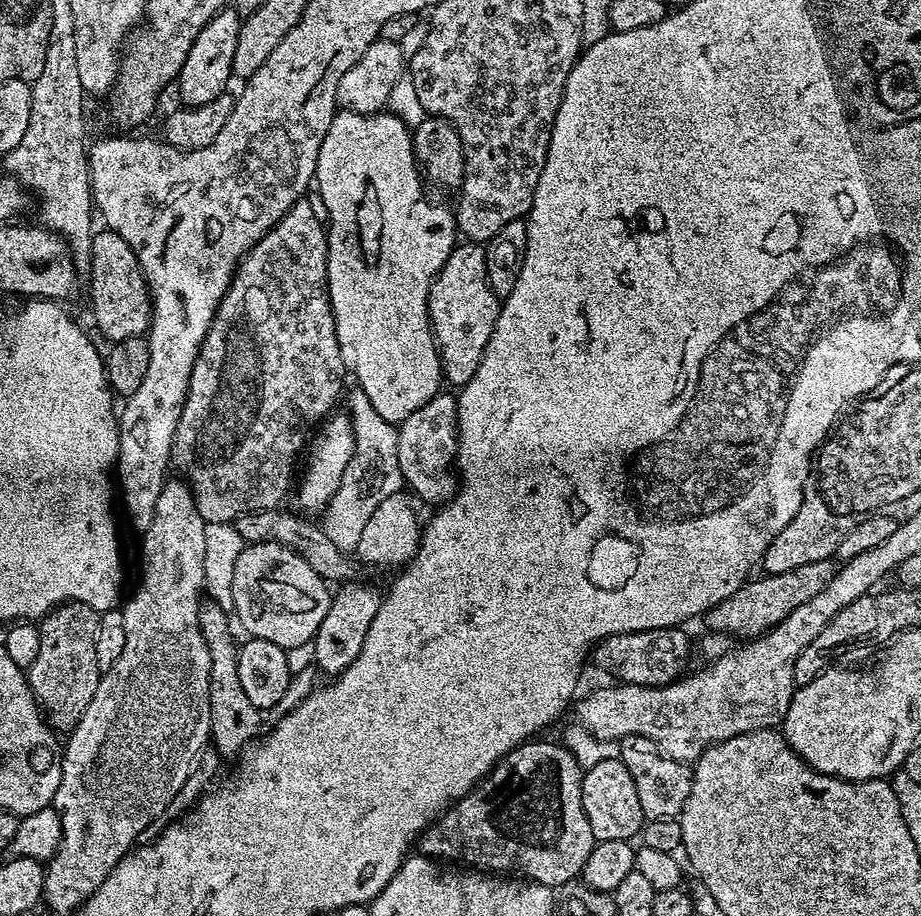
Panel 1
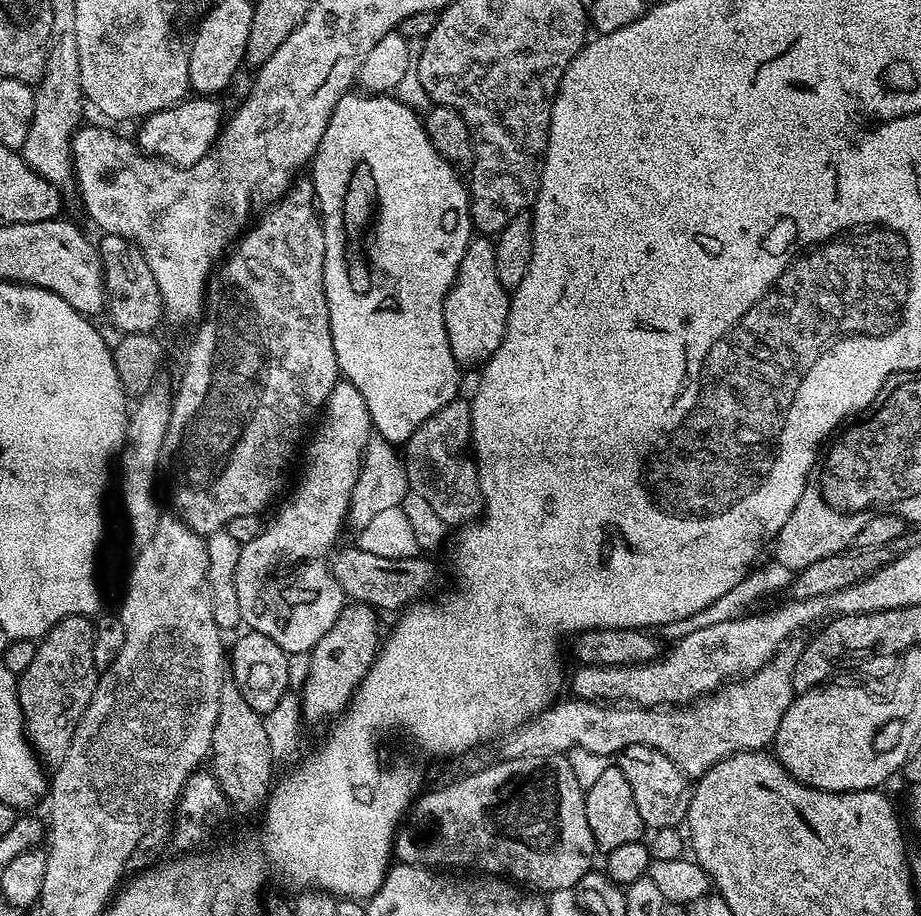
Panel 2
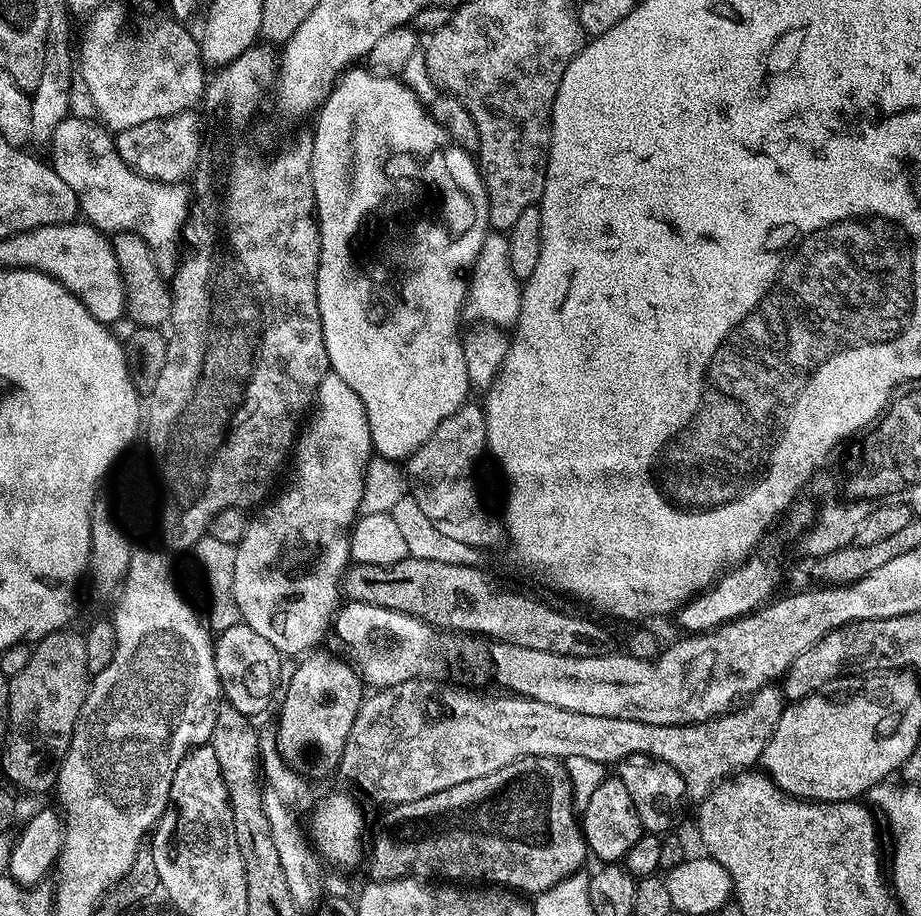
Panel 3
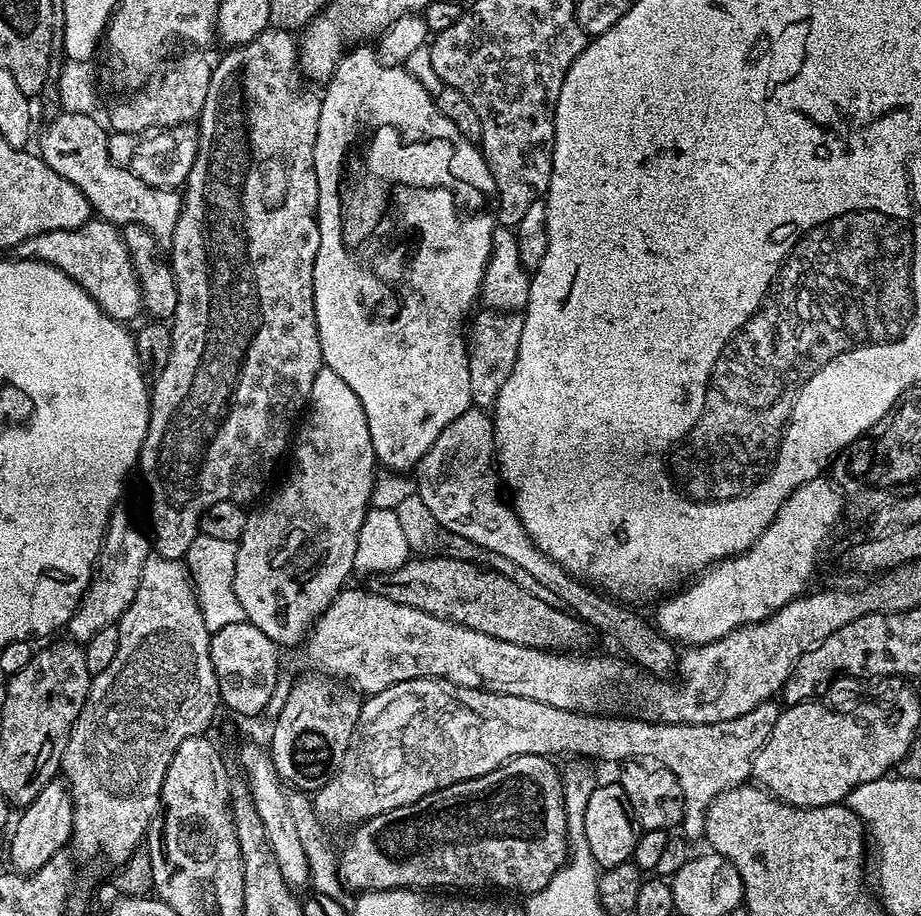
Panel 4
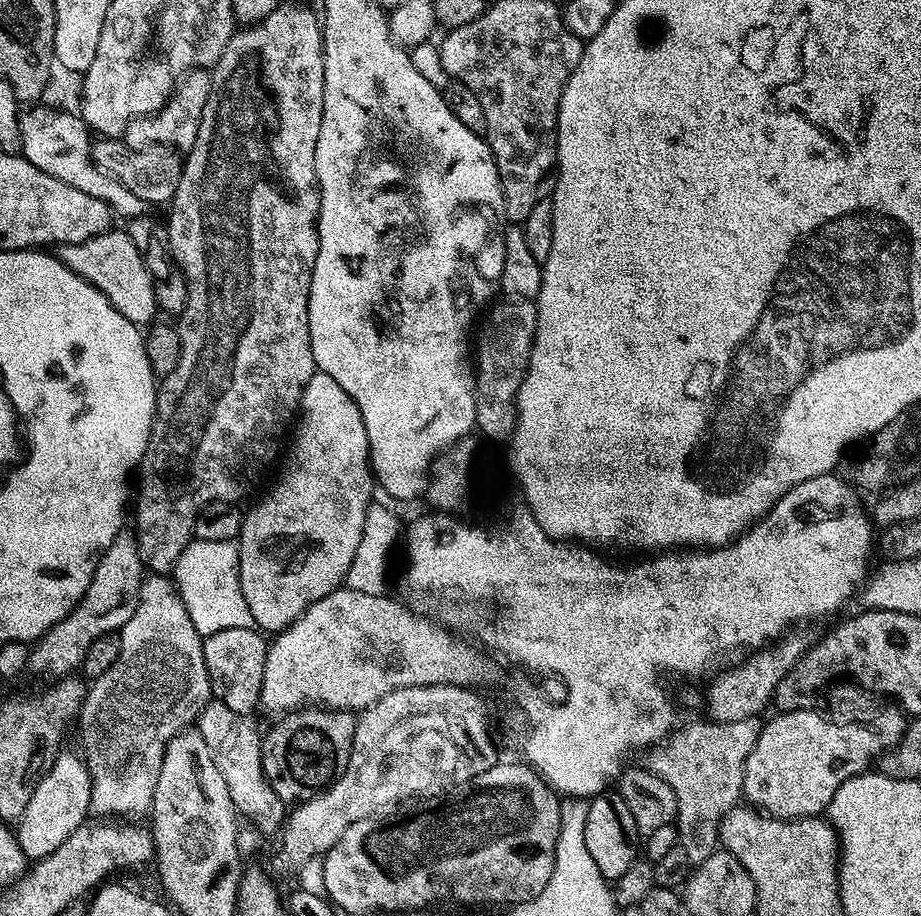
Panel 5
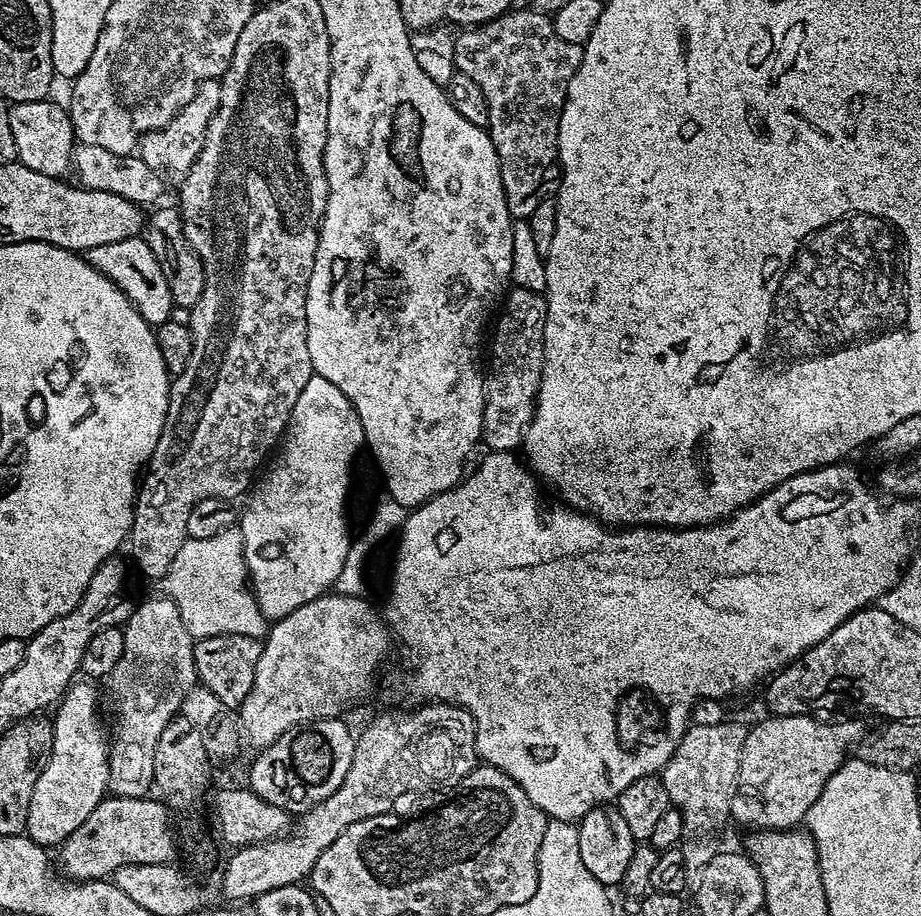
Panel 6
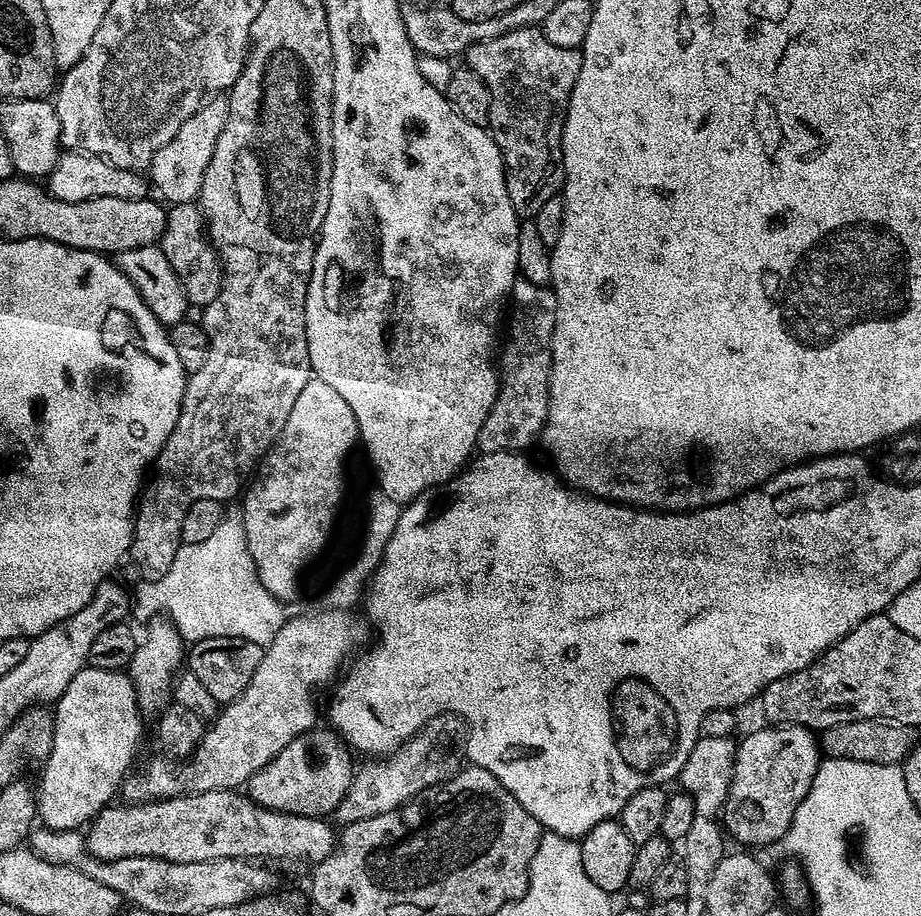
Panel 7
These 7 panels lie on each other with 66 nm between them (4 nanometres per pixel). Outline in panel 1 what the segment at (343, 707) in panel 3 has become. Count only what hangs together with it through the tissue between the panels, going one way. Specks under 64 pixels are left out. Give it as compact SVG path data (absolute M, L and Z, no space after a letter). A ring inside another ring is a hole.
M344 582L335 589L330 610L326 618L322 620L322 626L318 626L316 638L310 645L310 651L316 655L314 664L321 673L328 678L335 678L350 666L362 650L362 642L366 642L366 634L370 630L370 624L374 622L374 614L378 614L382 596L375 592L368 584L356 584L357 582Z

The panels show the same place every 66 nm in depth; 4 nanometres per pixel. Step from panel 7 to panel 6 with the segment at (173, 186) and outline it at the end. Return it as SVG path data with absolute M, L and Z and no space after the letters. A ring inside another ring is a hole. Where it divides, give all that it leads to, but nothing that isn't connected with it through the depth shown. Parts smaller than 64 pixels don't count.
M208 80L200 85L200 89L194 94L194 98L165 128L160 128L157 132L148 132L138 145L138 157L145 164L149 173L155 174L168 186L179 186L184 183L184 179L190 174L190 166L198 158L202 150L202 142L206 138L206 126L210 126L210 118L218 110L220 101L220 81Z

